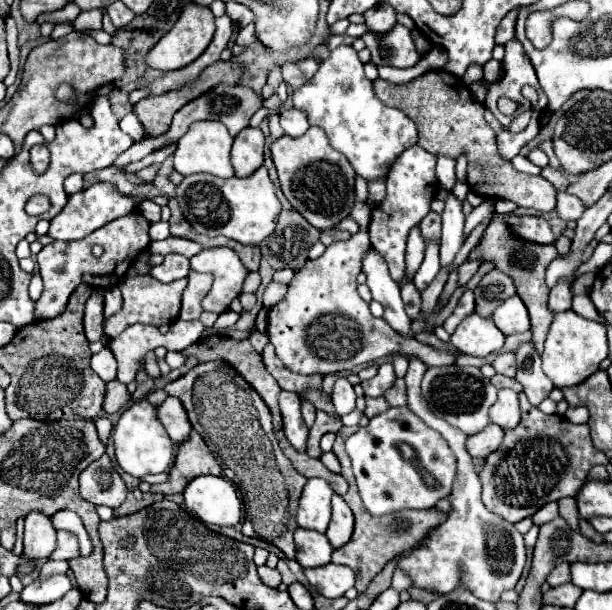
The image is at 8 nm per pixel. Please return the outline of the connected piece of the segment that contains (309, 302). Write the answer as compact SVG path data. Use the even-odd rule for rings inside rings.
M355 201L350 215L359 224L358 233L348 241L334 241L318 259L308 261L300 273L294 275L296 279L292 279L288 295L268 313L268 337L284 367L298 375L326 375L350 371L388 355L416 355L428 367L452 365L456 361L454 355L432 349L414 337L402 337L392 331L384 319L376 319L370 313L368 303L362 301L356 291L356 275L362 269L362 255L370 247L369 204Z

